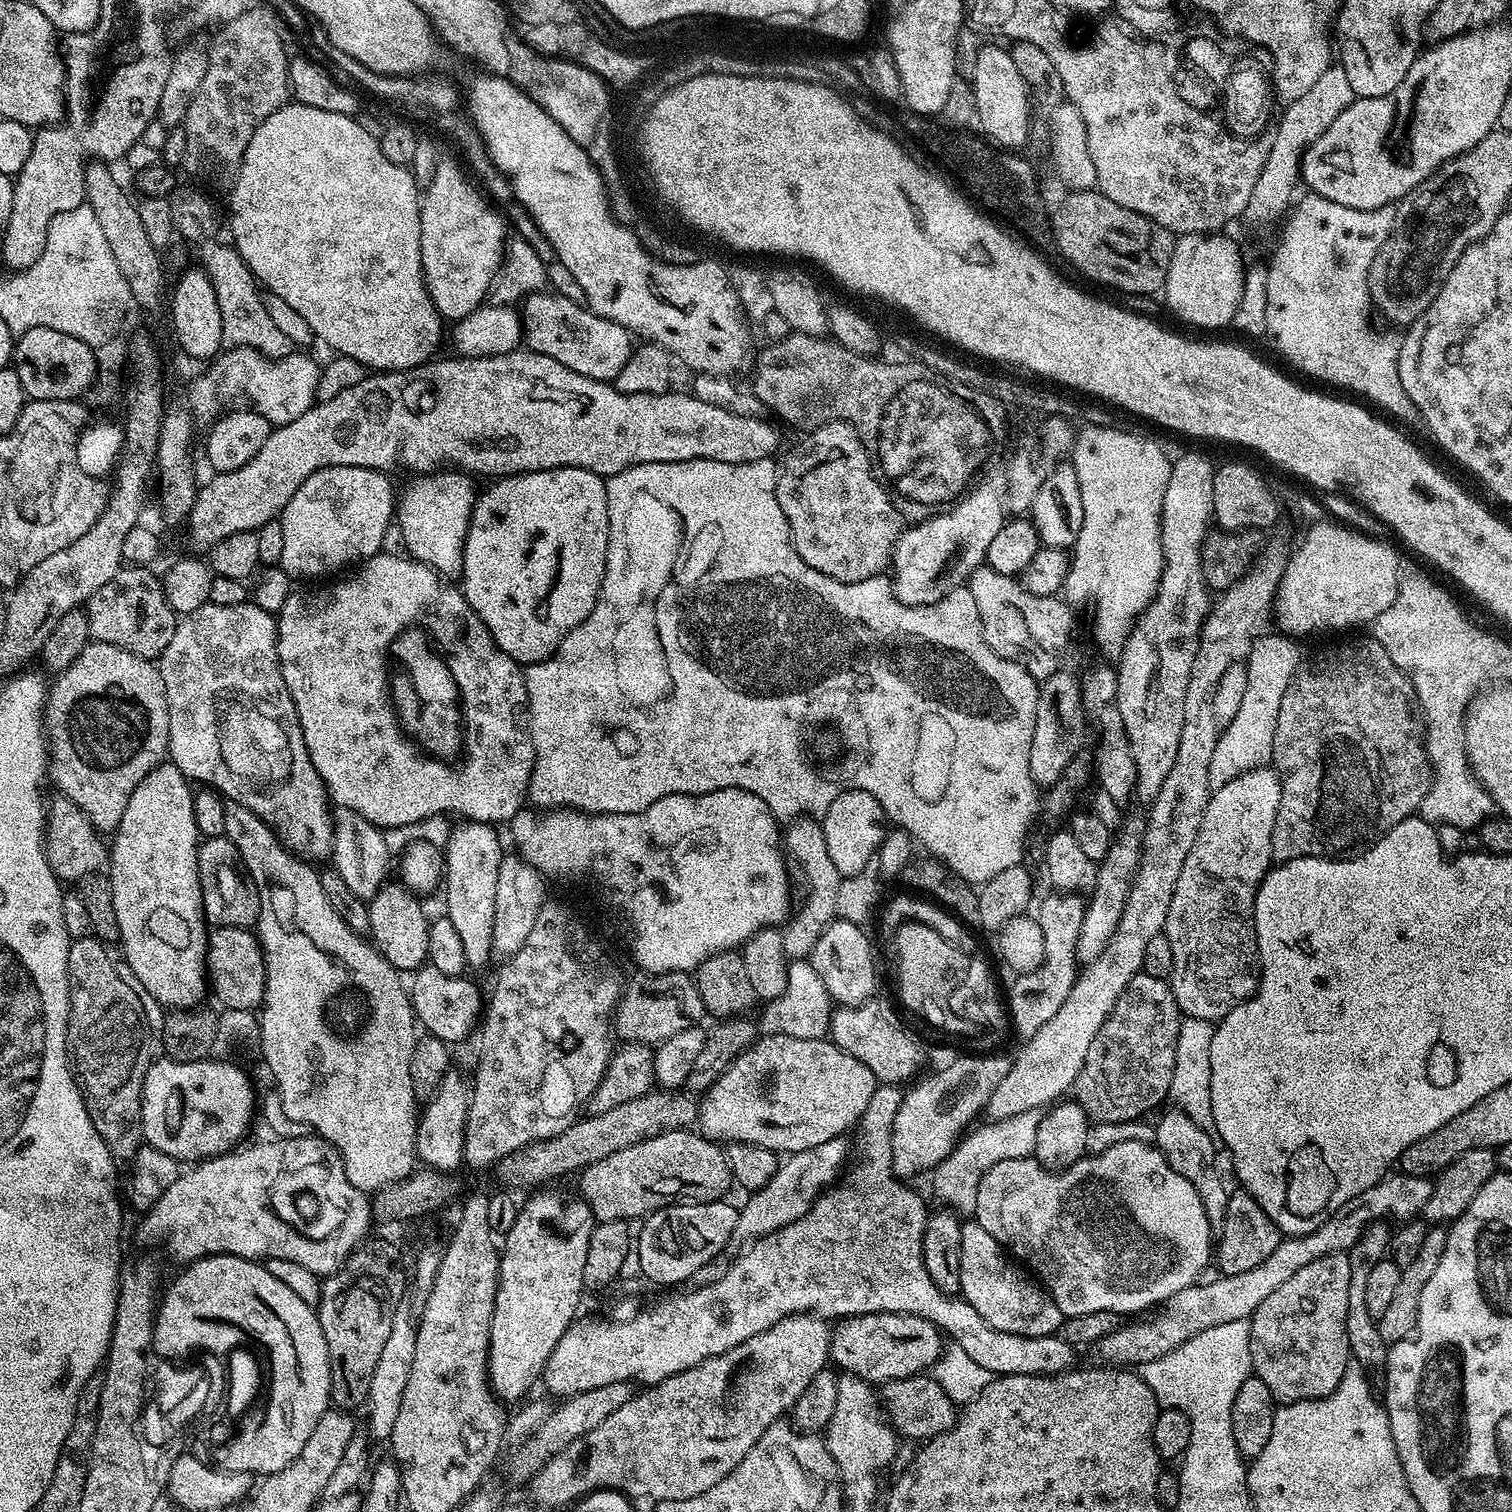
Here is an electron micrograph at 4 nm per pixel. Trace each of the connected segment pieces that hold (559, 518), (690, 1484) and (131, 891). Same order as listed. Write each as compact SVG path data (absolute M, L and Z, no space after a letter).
M551 468L545 472L521 472L515 476L497 479L488 489L481 491L472 508L472 517L468 527L468 537L464 543L464 570L462 573L462 591L480 621L488 628L493 642L502 651L521 666L538 664L541 660L556 653L560 643L577 628L594 610L600 587L606 570L608 553L608 499L606 498L605 477L594 474L585 468Z
M815 1314L787 1316L782 1322L774 1322L770 1330L746 1338L742 1346L734 1346L734 1350L726 1350L726 1354L706 1358L690 1370L682 1370L660 1384L645 1387L641 1396L640 1393L633 1395L594 1430L554 1454L533 1474L526 1484L532 1495L529 1496L531 1503L539 1504L544 1510L560 1508L563 1504L572 1506L581 1496L601 1490L622 1492L629 1498L645 1496L651 1502L659 1502L694 1498L710 1490L746 1458L758 1438L783 1417L780 1416L783 1412L792 1412L802 1390L814 1382L814 1374L825 1371L831 1341L832 1328L827 1319Z
M165 762L158 765L154 771L146 774L146 778L142 778L138 790L134 790L134 794L130 794L130 802L126 805L126 814L122 814L122 822L116 827L114 833L116 841L111 841L110 844L110 869L112 868L110 879L114 890L114 914L118 914L119 947L124 947L124 960L128 963L129 970L136 975L137 981L135 980L135 983L145 993L148 991L158 1003L165 1004L165 1009L168 1010L197 1007L203 1001L200 999L203 998L204 992L206 996L206 965L208 962L208 933L210 928L204 919L202 890L198 878L198 854L196 853L198 833L194 822L194 806L192 805L194 792L193 789L190 790L188 787L190 787L188 777L183 772L178 771L175 764Z

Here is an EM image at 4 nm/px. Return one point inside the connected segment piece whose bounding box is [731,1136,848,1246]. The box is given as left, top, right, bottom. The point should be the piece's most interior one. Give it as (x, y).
(804, 1176)

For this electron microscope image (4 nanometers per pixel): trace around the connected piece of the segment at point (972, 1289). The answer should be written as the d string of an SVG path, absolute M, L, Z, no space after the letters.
M975 1222L962 1223L959 1295L967 1304L974 1306L990 1326L1003 1332L1051 1336L1061 1331L1066 1319L1047 1291L992 1237L990 1230Z

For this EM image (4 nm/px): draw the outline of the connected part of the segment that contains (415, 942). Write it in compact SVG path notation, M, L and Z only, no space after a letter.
M385 883L384 887L378 890L376 897L367 901L370 914L370 940L376 951L388 959L397 972L412 974L416 969L425 967L428 959L430 916L424 913L424 908L420 905L421 897L417 893L405 888L403 883L392 883Z

